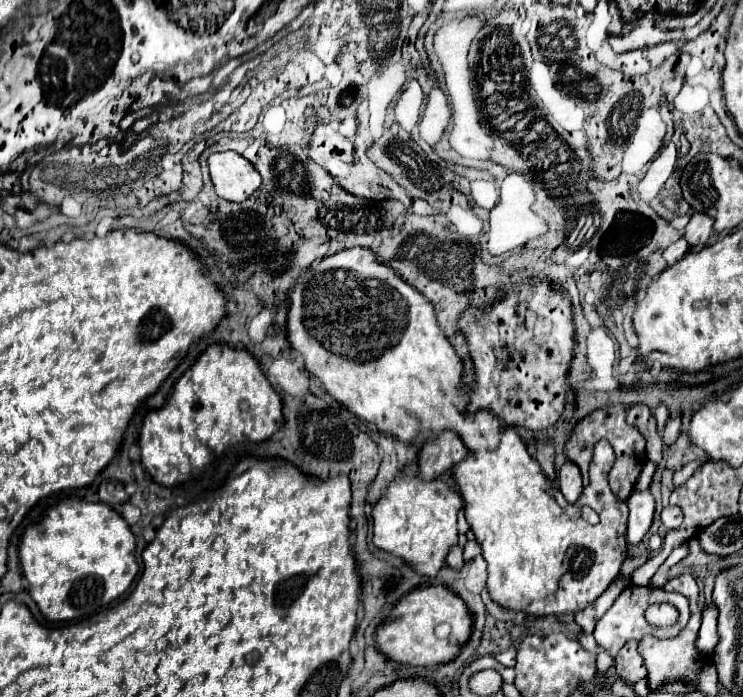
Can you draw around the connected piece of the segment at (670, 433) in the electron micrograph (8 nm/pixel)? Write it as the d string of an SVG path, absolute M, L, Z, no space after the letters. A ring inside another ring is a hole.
M670 418L664 426L664 432L662 432L662 438L666 444L672 444L678 436L680 436L680 428L682 428L682 420L676 420L676 418Z

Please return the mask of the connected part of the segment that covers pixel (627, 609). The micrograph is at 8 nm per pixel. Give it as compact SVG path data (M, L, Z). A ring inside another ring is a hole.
M630 584L630 586L620 594L620 598L612 604L612 608L596 622L594 638L596 638L596 642L598 642L612 658L616 658L618 652L622 650L622 646L624 646L626 642L630 642L630 640L642 640L646 634L656 636L656 638L674 638L674 636L678 636L678 632L686 626L690 615L689 601L682 594L678 594L678 592L666 592L664 588L638 588L638 586ZM650 602L670 602L670 604L674 604L674 606L678 608L678 612L680 612L680 618L678 618L676 626L670 628L670 630L650 628L648 622L646 622L646 618L644 618L644 610L648 608Z

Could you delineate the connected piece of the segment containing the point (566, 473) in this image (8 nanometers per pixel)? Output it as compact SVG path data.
M564 462L564 466L558 472L558 478L560 478L560 492L564 494L566 502L574 504L582 492L582 478L578 466L574 466L574 462Z

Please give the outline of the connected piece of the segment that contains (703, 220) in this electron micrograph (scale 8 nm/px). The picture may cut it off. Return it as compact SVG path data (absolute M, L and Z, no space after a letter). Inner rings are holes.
M694 212L688 226L684 228L684 238L692 248L704 246L712 234L714 234L714 220L700 212Z

